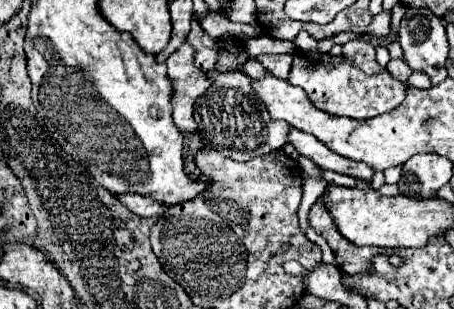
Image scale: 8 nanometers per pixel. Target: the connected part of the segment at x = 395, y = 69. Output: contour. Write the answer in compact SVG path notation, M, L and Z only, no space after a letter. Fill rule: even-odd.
M391 59L387 65L389 73L402 83L407 82L411 69L403 59Z

